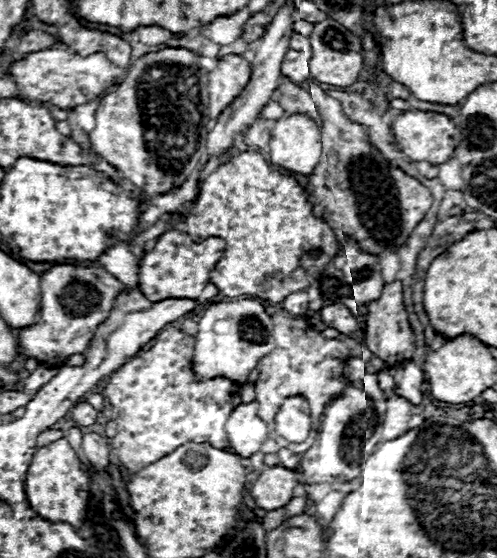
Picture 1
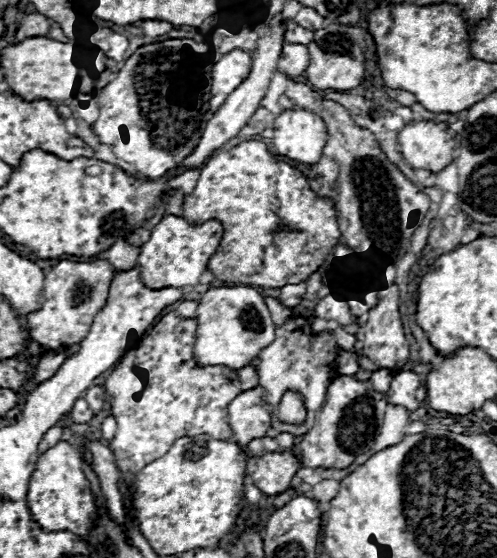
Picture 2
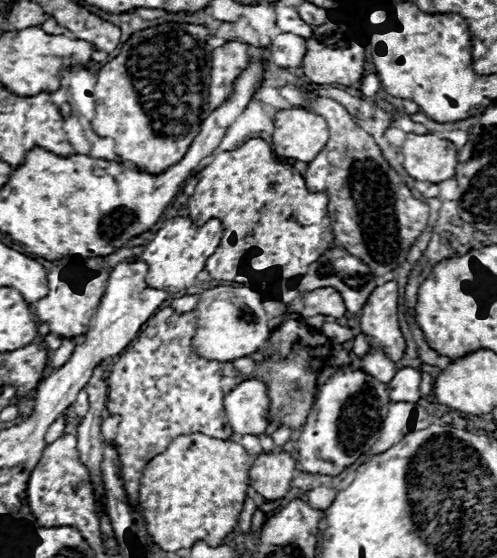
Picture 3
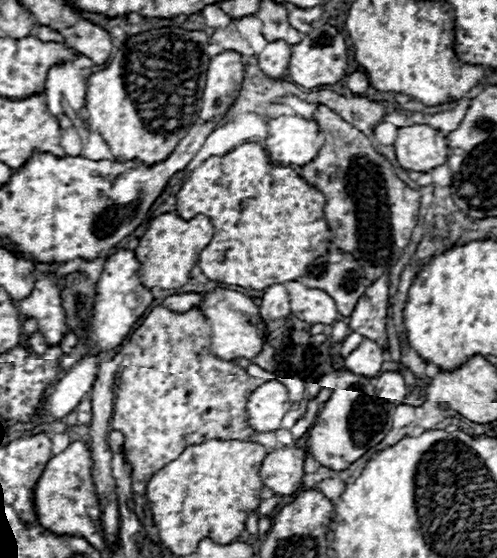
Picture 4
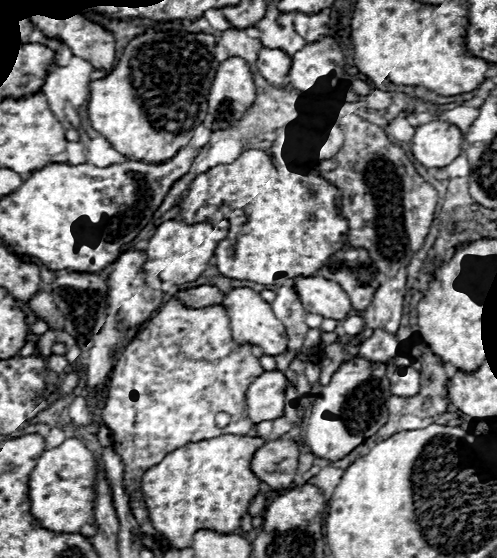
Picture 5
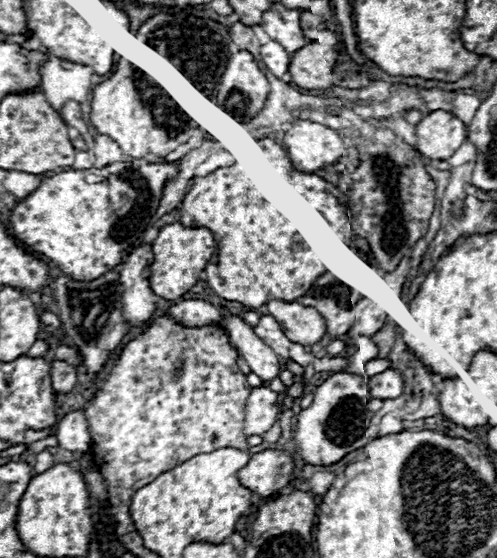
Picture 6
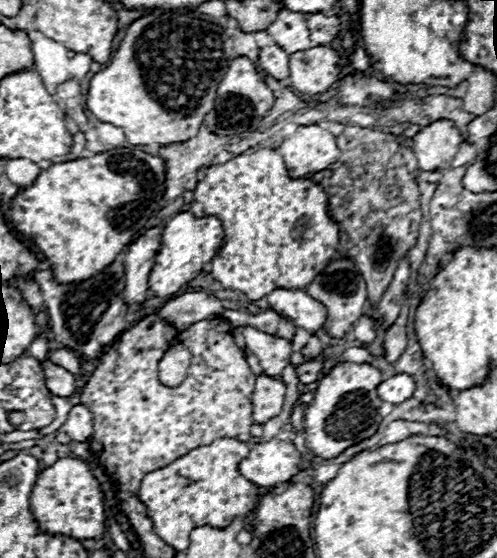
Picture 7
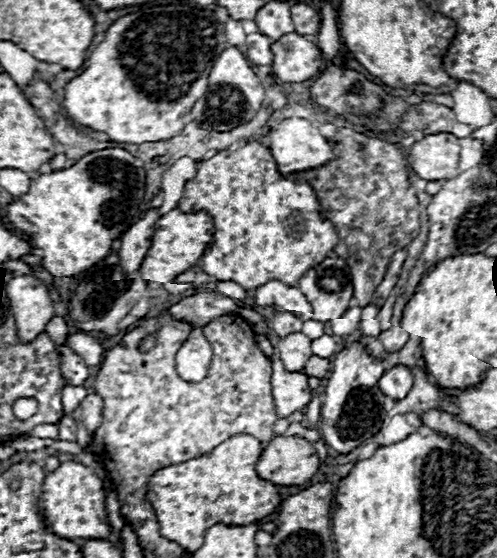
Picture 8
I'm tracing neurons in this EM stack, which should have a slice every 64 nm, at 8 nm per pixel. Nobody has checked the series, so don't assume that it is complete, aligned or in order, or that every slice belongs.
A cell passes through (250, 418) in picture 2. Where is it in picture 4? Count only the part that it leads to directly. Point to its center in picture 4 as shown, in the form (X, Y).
(268, 405)

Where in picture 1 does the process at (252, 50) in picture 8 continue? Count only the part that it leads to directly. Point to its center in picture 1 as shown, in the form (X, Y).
(299, 66)

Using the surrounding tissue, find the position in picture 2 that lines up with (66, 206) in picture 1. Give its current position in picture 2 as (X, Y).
(69, 201)

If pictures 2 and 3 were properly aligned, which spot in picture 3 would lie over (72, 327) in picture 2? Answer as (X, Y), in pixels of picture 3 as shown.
(77, 321)

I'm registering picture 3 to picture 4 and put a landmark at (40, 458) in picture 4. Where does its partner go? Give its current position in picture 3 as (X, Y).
(34, 450)

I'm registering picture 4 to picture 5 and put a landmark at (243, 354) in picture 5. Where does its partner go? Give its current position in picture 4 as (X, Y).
(227, 359)

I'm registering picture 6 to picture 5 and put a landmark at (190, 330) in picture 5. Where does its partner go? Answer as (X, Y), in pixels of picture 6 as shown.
(186, 346)

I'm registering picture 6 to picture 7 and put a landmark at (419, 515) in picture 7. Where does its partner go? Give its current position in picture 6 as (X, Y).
(413, 510)

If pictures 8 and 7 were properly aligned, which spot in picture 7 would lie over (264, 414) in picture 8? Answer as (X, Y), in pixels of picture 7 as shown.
(246, 416)

